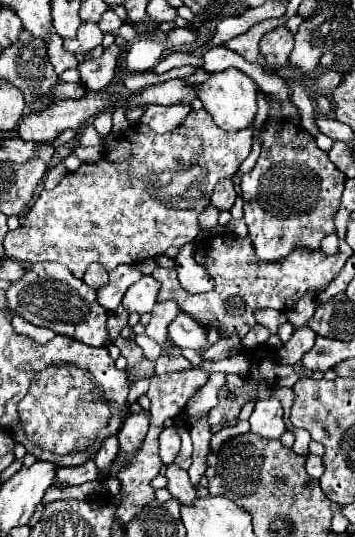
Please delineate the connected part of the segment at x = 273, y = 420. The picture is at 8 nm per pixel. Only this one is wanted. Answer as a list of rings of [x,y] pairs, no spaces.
[[[277,397],[257,401],[249,423],[251,423],[251,431],[255,431],[267,439],[279,439],[285,433],[281,401]]]

